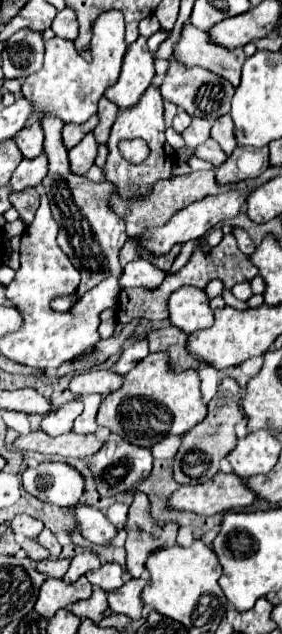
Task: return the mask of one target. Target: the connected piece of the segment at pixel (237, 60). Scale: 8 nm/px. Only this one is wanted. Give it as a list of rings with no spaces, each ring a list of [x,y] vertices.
[[[189,22],[183,26],[183,32],[175,46],[173,56],[185,66],[203,66],[205,70],[211,70],[227,78],[233,86],[239,86],[241,66],[247,58],[243,48],[227,50],[217,44],[211,44],[209,36],[197,30],[195,26],[191,26]]]

